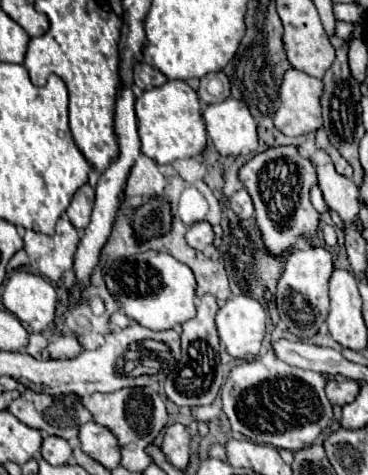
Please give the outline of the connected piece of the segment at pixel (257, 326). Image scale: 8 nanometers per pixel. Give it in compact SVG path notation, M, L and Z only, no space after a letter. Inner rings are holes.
M231 297L215 317L219 339L235 359L253 359L263 345L267 313L251 297Z

